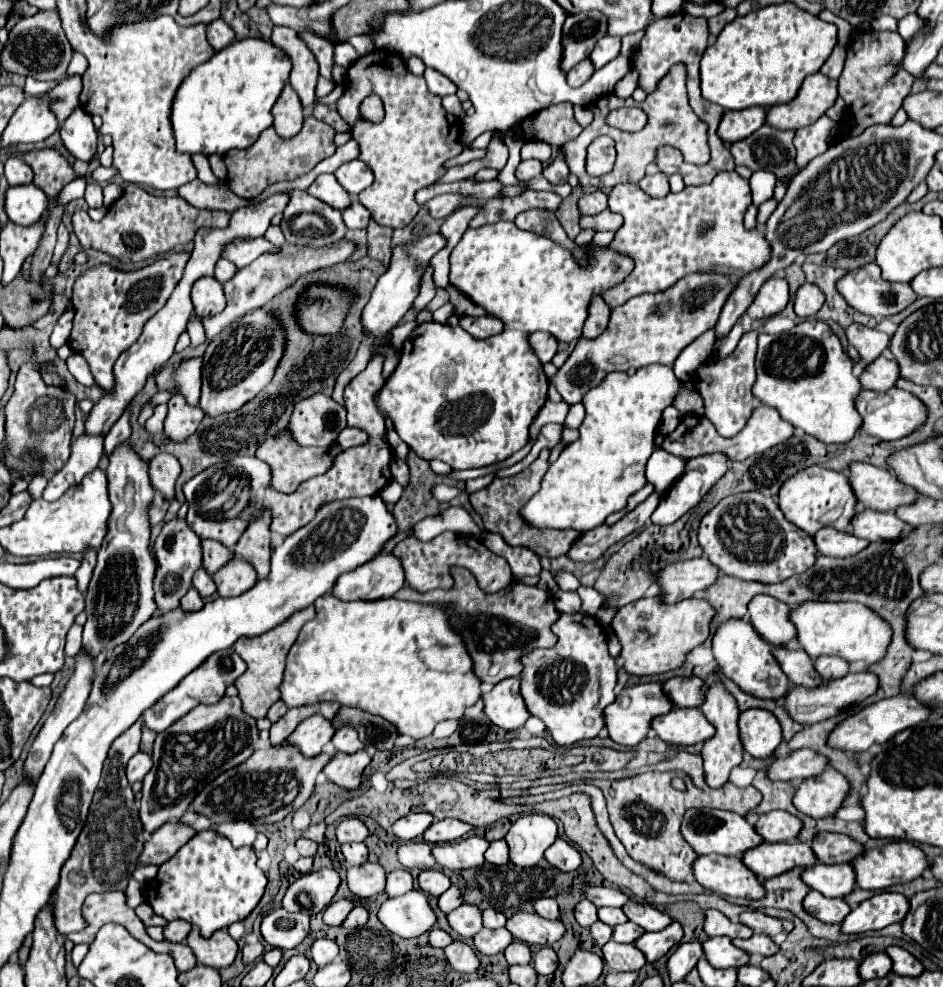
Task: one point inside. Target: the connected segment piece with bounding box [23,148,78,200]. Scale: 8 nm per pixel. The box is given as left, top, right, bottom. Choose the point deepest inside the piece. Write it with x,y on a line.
52,171

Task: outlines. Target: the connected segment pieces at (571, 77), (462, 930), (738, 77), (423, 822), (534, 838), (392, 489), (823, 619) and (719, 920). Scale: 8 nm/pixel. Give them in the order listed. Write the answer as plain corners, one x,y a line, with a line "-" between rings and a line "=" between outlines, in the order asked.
587,58
587,60
579,62
575,68
571,68
571,72
567,72
567,84
571,88
579,88
581,84
585,84
591,78
593,72
595,72
595,68
593,68
591,60
=
463,904
461,908
453,910
447,914
447,920
451,928
461,934
463,938
473,938
481,928
483,928
483,918
481,918
481,908
473,904
=
791,2
737,16
721,30
715,44
711,44
701,58
703,98
725,110
751,106
769,108
789,102
797,96
805,76
819,72
835,44
835,24
827,24
=
417,812
417,814
407,814
401,820
397,820
393,824
393,832
399,840
413,840
417,836
421,836
431,824
433,824
433,816
427,812
=
545,814
521,816
505,836
509,844
511,862
521,868
535,866
543,852
557,840
557,824
=
391,480
380,492
380,496
386,503
395,504
400,499
402,492
403,487
395,480
=
805,602
791,612
791,622
797,628
797,642
811,658
827,654
827,656
839,656
847,662
865,662
867,666
883,660
893,636
893,630
887,624
887,620
883,620
871,608
865,608
863,604
857,602
=
705,910
705,932
709,936
729,936
729,938
751,938
753,930
731,922
719,910

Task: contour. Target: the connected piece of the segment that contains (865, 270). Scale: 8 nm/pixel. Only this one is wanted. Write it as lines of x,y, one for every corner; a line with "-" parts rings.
867,264
859,270
849,272
845,278
841,278
837,282
837,290
841,292
841,296
847,300
847,304
851,308
855,308
861,314
873,316
873,318
895,316
917,300
917,294
913,292
913,288
909,284
887,284
887,280
881,278
881,270
877,264

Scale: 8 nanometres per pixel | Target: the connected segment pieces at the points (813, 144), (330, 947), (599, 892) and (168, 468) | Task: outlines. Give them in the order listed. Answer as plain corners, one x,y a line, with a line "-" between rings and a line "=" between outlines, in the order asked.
824,114
813,124
813,132
811,126
799,128
795,132
795,148
797,148
795,162
799,168
803,168
809,160
813,160
815,156
823,154
829,148
826,139
835,125
836,123
=
321,938
321,940
313,942
311,954
313,954
313,962
321,968
321,966
327,966
327,964
331,964
335,960
335,956
339,954
339,946
333,940
=
587,886
585,888
585,898
589,898
597,908
601,908
601,906
623,908
623,904
629,902
629,896
625,892
605,888
605,886
=
159,454
149,462
149,478
151,484
167,498
173,500
175,496
175,480
181,474
179,460
171,454

